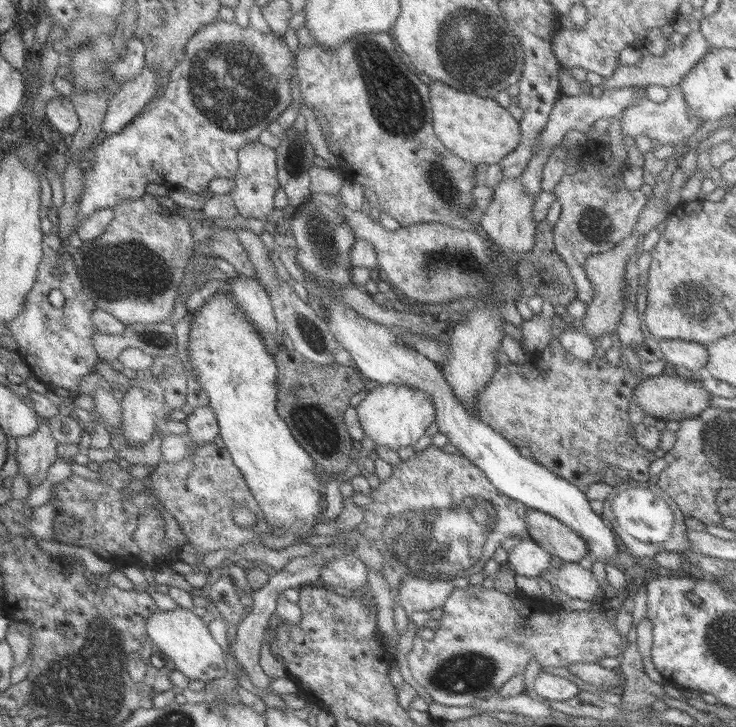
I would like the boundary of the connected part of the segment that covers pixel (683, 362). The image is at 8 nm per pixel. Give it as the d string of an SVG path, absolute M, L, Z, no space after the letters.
M683 340L654 341L659 347L661 358L669 364L684 366L695 372L700 370L708 361L708 354L704 345Z

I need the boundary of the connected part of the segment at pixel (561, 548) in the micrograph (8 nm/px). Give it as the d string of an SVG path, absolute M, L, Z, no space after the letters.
M527 509L524 516L527 538L565 563L577 563L588 550L585 541L548 514Z

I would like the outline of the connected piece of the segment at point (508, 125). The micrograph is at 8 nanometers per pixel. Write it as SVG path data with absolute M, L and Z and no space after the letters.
M431 81L428 101L432 112L433 134L457 158L473 166L495 164L518 145L518 121L494 99L481 98L473 93L455 90L443 82Z

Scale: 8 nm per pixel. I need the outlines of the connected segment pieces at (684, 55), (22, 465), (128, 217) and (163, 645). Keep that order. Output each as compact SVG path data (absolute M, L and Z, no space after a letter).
M691 31L683 40L681 45L666 48L664 53L659 56L651 55L648 52L641 52L640 59L631 66L617 66L614 73L601 83L598 87L606 91L611 89L622 89L625 87L639 87L644 89L646 86L663 86L668 89L677 86L678 82L685 76L698 60L707 54L706 40L699 31Z
M41 417L38 418L37 426L31 434L16 438L16 474L26 478L29 490L46 478L49 466L59 460L56 445L47 419Z
M143 193L133 200L119 200L113 208L112 218L103 234L91 242L82 243L69 254L82 291L93 301L94 308L107 312L124 326L129 324L157 324L173 314L173 304L178 296L179 283L190 265L193 240L187 220L158 203L156 197Z
M177 605L175 609L152 614L146 620L147 638L159 649L159 654L185 678L203 683L225 676L225 660L221 646L213 641L207 631L207 624L191 613L189 609Z

